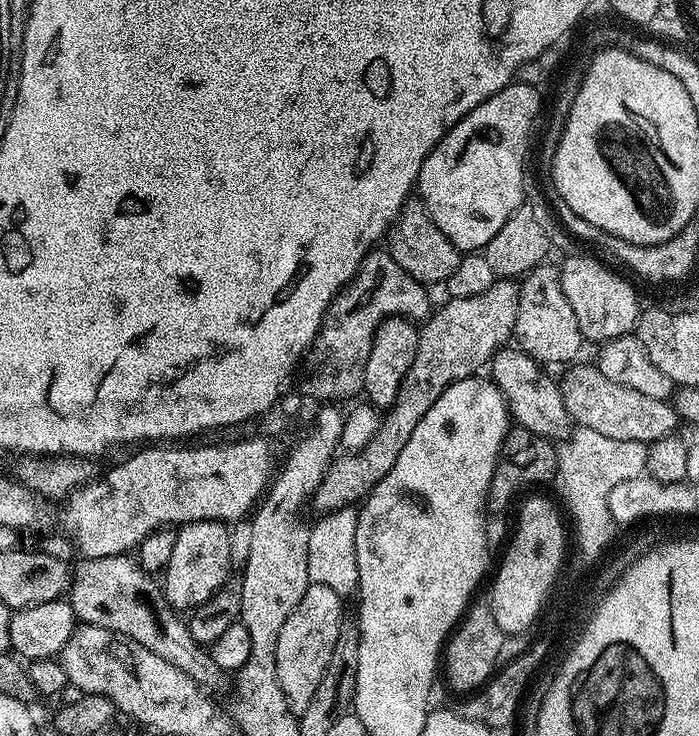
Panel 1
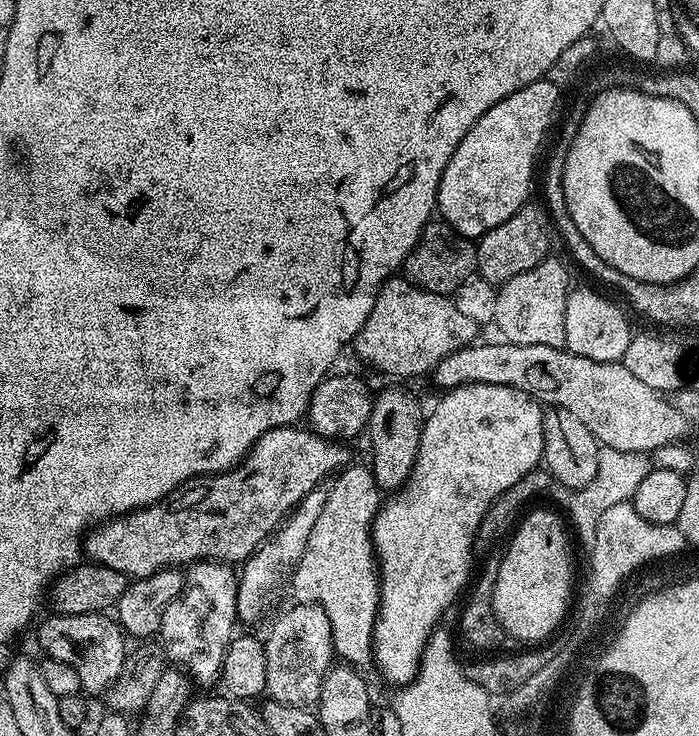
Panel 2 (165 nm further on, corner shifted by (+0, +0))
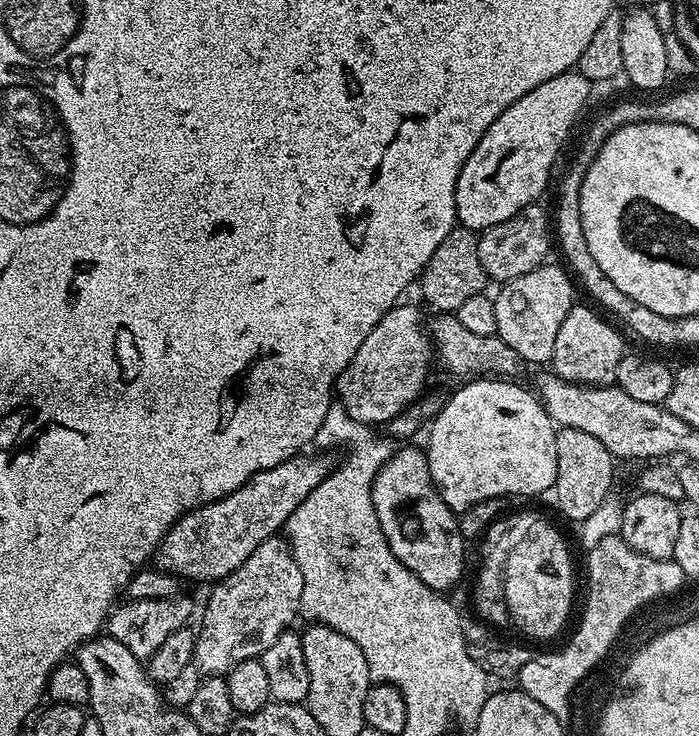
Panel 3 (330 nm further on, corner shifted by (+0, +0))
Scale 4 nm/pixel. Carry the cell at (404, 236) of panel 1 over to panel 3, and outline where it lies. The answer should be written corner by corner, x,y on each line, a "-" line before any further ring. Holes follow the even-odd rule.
457,226
450,234
446,234
446,238
442,238
442,246
430,254
430,262
426,262
420,273
418,289
424,295
425,302
436,308
432,310
440,314
455,314
462,302
484,292
489,284
488,275
482,270
482,258
478,258
477,233

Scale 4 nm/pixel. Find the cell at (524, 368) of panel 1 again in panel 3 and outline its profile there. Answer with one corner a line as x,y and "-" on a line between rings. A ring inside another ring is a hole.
560,428
557,431
556,449
558,450
558,474
554,485
556,508
566,519
582,522
590,518
590,514
594,514
594,510
598,510
598,506
602,506
604,500
609,499
611,492
608,491
612,488
613,454
610,450
606,450
606,446
602,446
602,442
598,442
598,438
586,434
586,430
574,430
573,428

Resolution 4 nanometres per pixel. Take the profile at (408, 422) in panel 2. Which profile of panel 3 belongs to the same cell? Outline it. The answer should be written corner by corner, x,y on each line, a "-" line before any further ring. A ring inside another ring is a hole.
400,446
378,470
372,483
374,510
386,534
386,542
406,566
427,588
441,594
447,593
460,580
464,572
464,547
466,541
460,532
457,513
446,506
432,480
428,454
423,447

